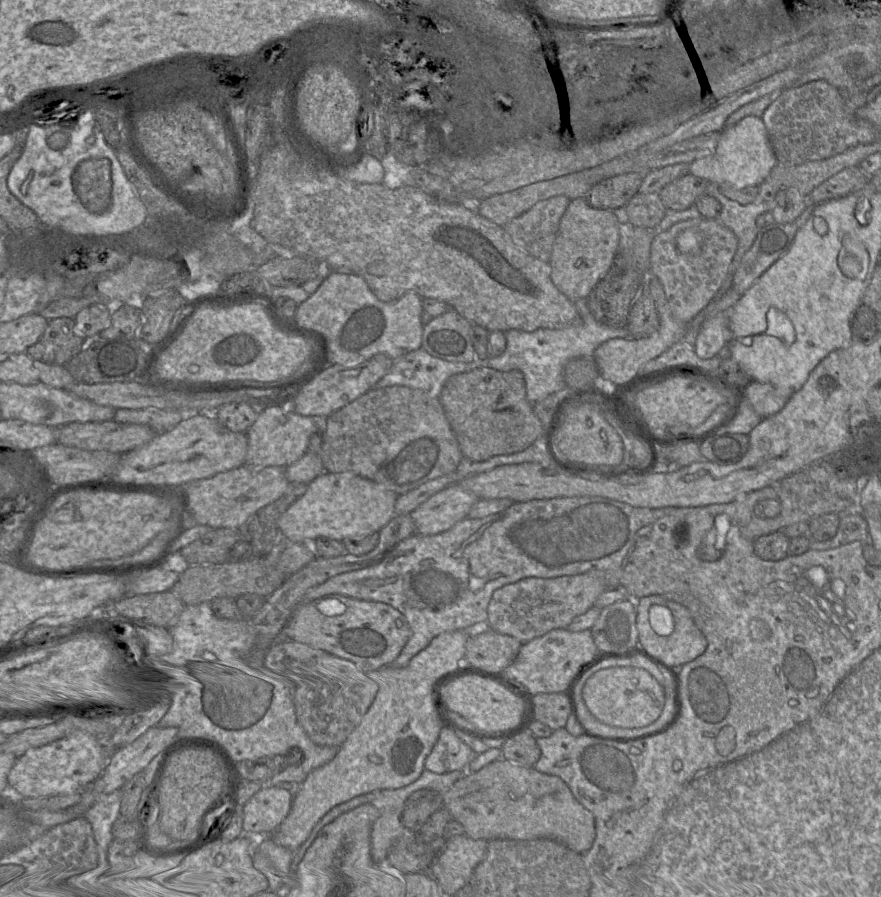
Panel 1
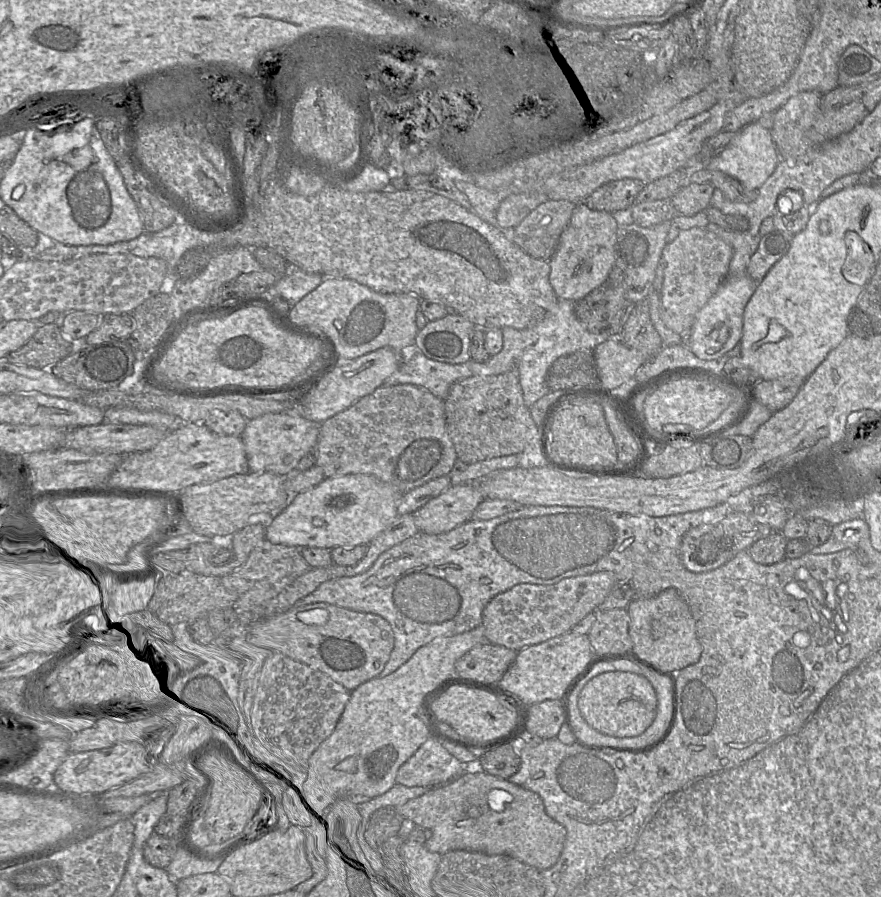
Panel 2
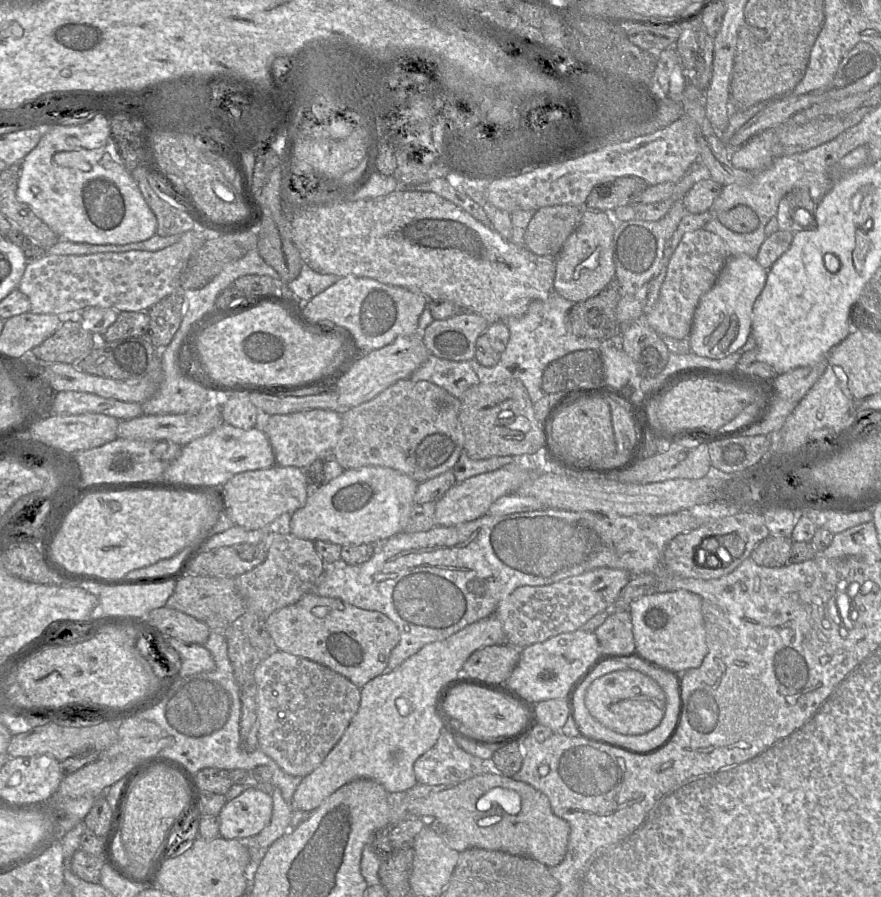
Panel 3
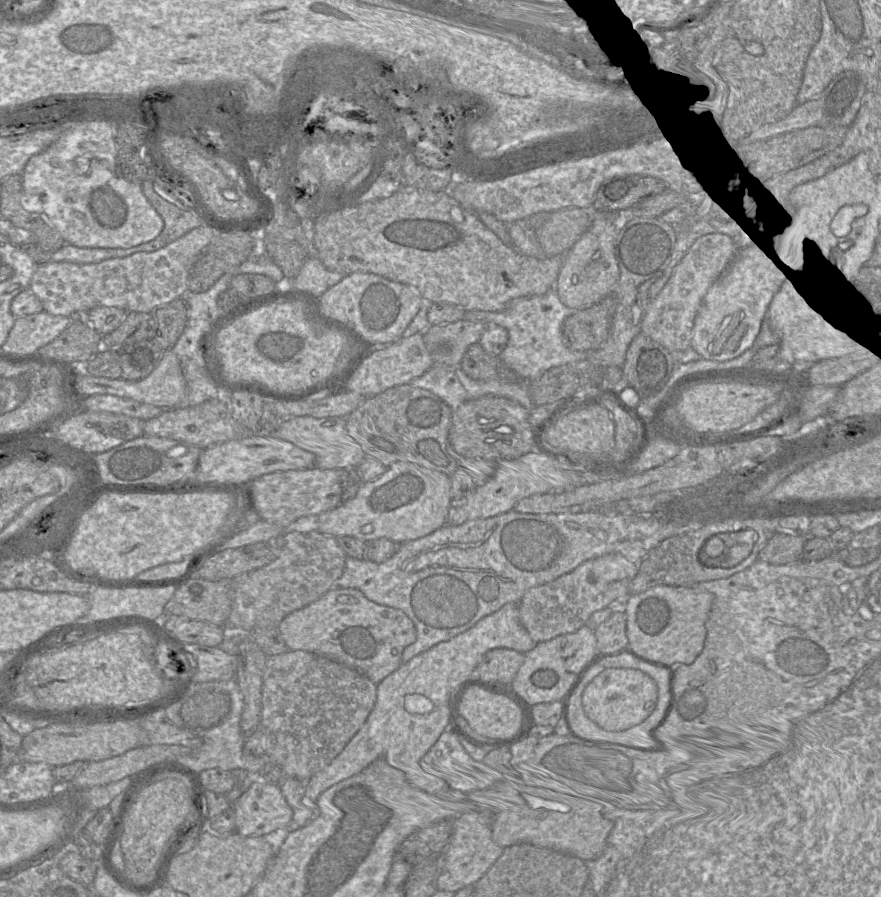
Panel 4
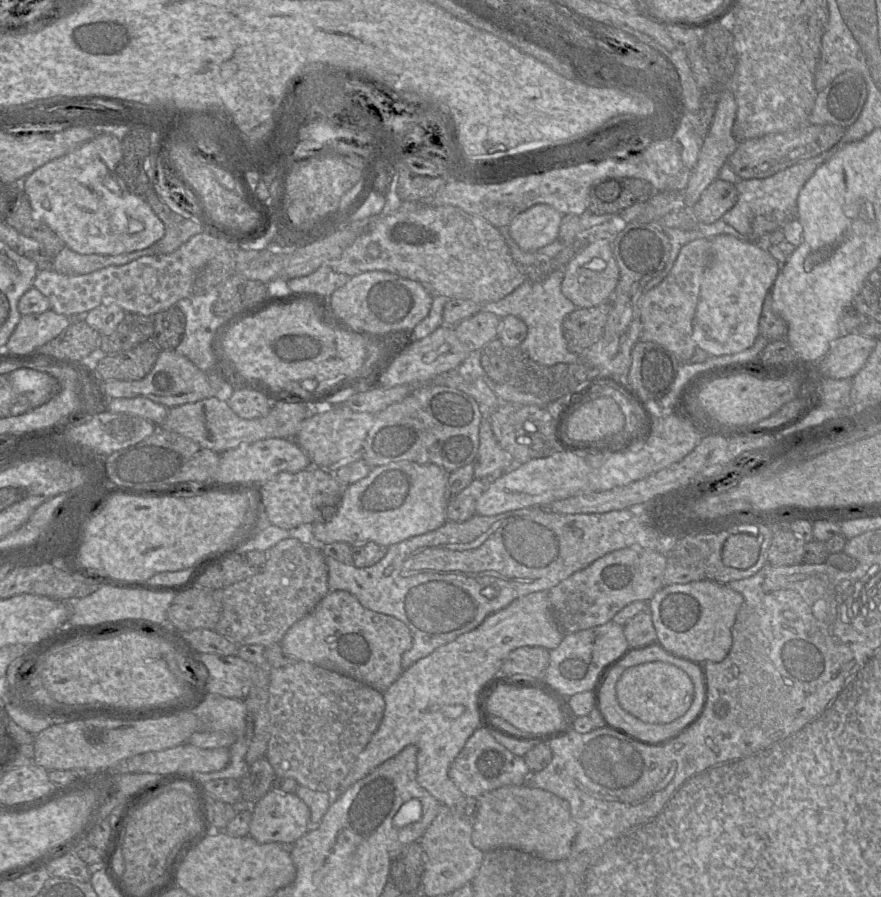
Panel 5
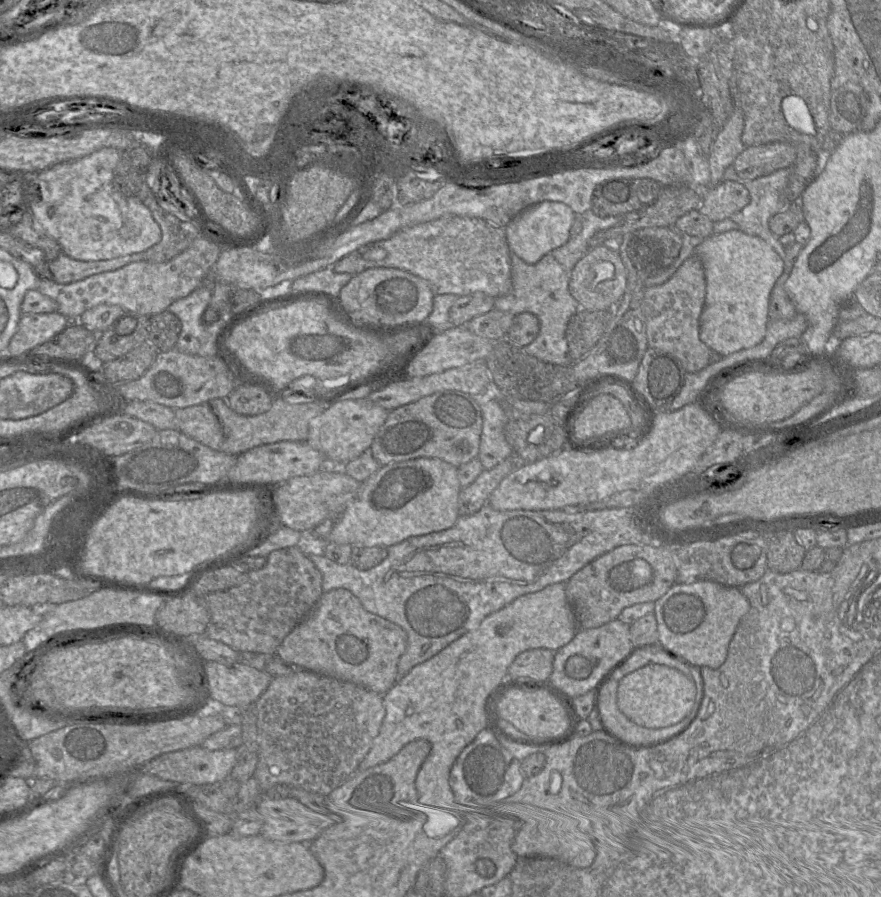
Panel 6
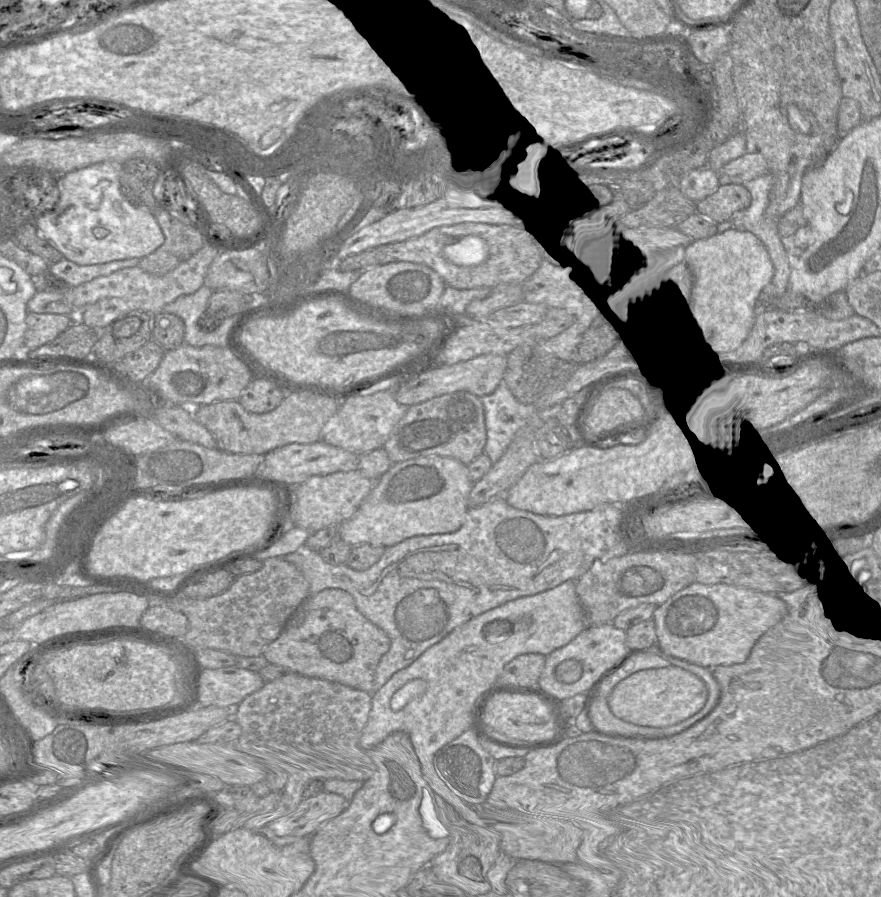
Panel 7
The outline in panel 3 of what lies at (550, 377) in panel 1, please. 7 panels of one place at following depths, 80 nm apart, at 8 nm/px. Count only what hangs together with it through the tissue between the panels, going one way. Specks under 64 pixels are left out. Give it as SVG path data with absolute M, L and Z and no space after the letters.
M553 290L545 300L533 301L523 315L506 319L504 324L509 330L509 339L506 348L500 353L498 363L492 367L485 367L475 359L469 360L478 378L477 384L517 379L525 387L530 400L535 403L545 395L542 390L542 375L551 362L578 350L591 349L601 352L602 345L611 342L578 337L572 333L569 312L573 304Z

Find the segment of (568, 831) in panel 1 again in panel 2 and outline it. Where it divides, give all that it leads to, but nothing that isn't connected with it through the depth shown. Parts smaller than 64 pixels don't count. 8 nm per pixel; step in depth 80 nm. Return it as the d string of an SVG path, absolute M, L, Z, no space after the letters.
M483 771L465 772L463 775L453 779L449 783L436 786L426 794L416 799L411 799L406 803L396 805L394 807L385 808L384 812L396 813L403 818L413 821L417 827L423 828L427 832L427 840L425 842L425 846L431 852L437 854L445 854L449 851L462 850L482 852L488 855L508 855L534 868L546 870L557 862L559 856L562 858L565 857L566 829L547 814L543 800L537 793L512 782L511 779L512 776L509 778L501 778Z

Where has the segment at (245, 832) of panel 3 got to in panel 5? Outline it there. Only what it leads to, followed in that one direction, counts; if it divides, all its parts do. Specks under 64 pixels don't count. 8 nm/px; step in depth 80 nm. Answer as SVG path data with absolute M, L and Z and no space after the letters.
M271 788L251 807L252 817L248 835L262 842L277 842L282 845L292 845L310 829L310 810L308 806L294 793Z

